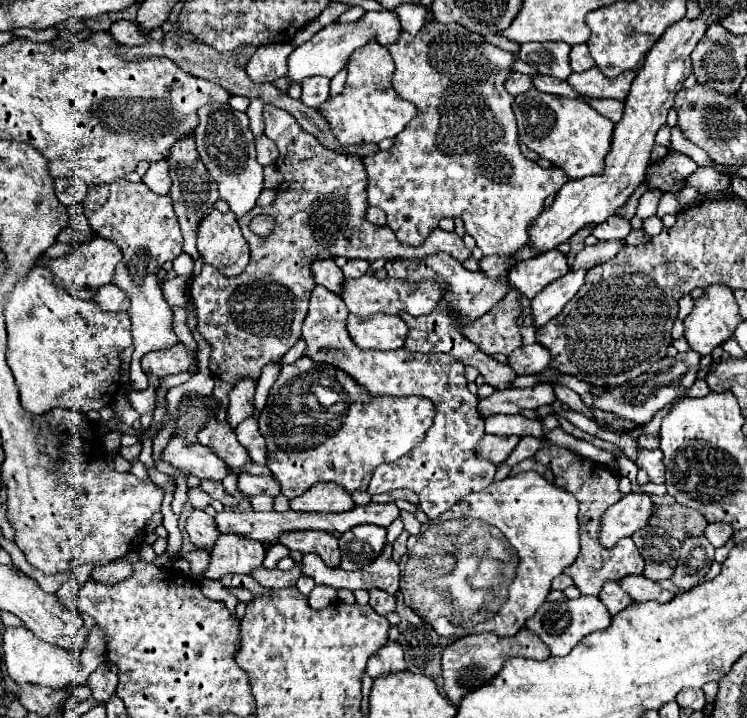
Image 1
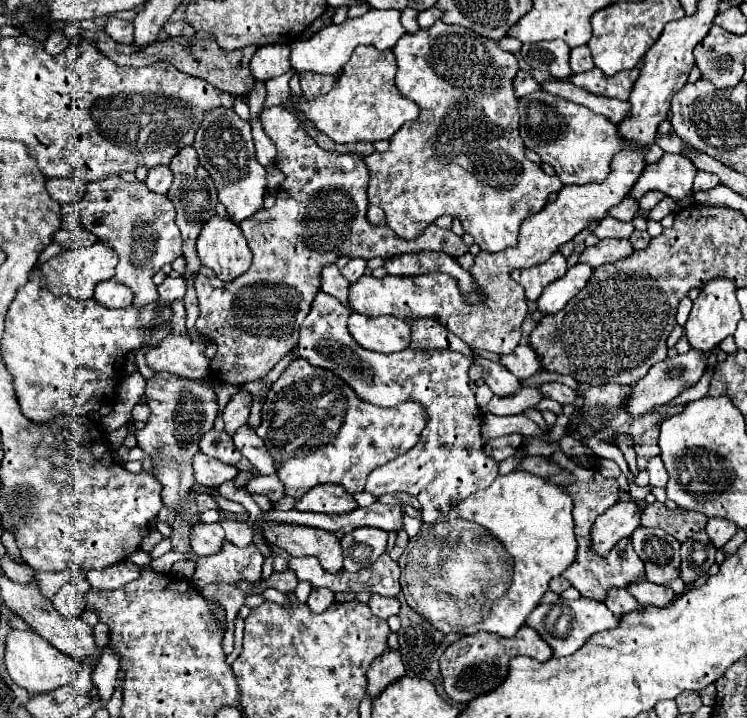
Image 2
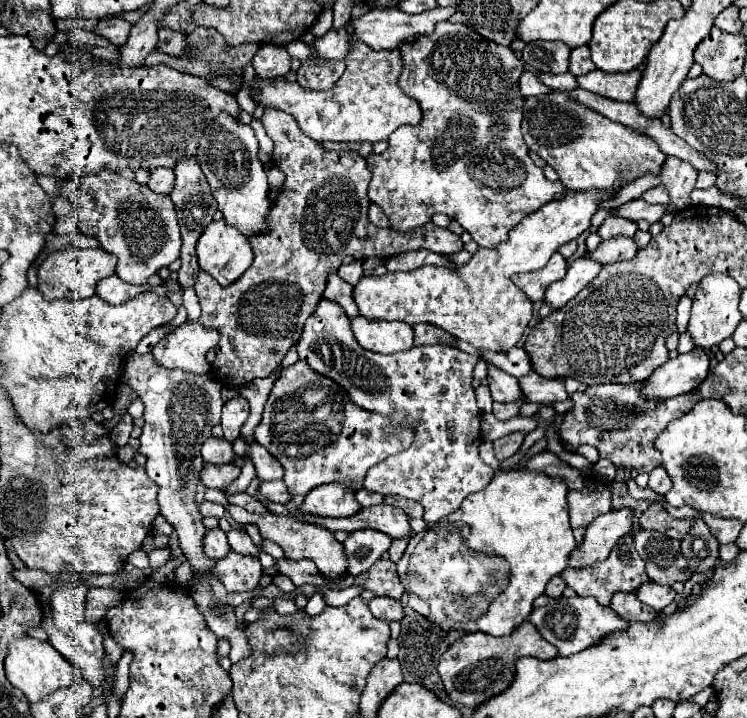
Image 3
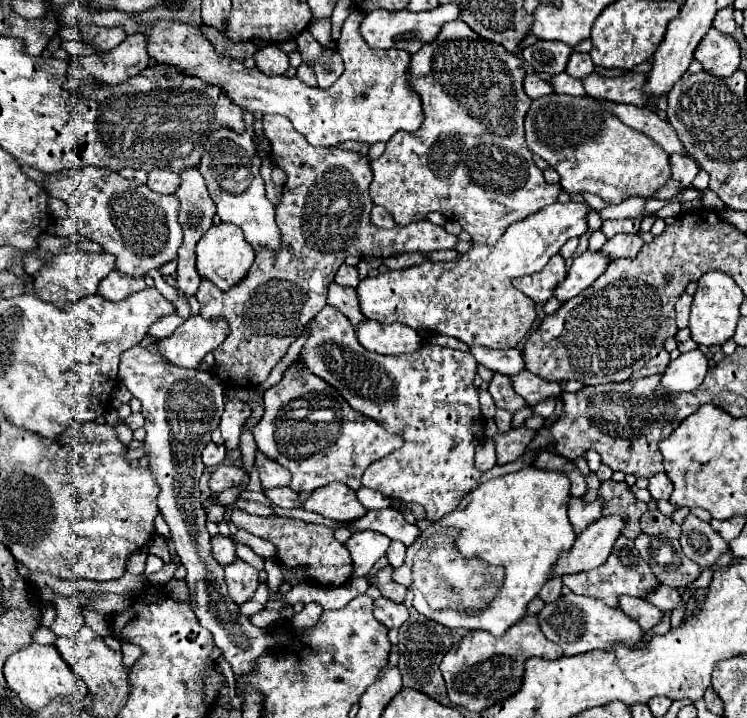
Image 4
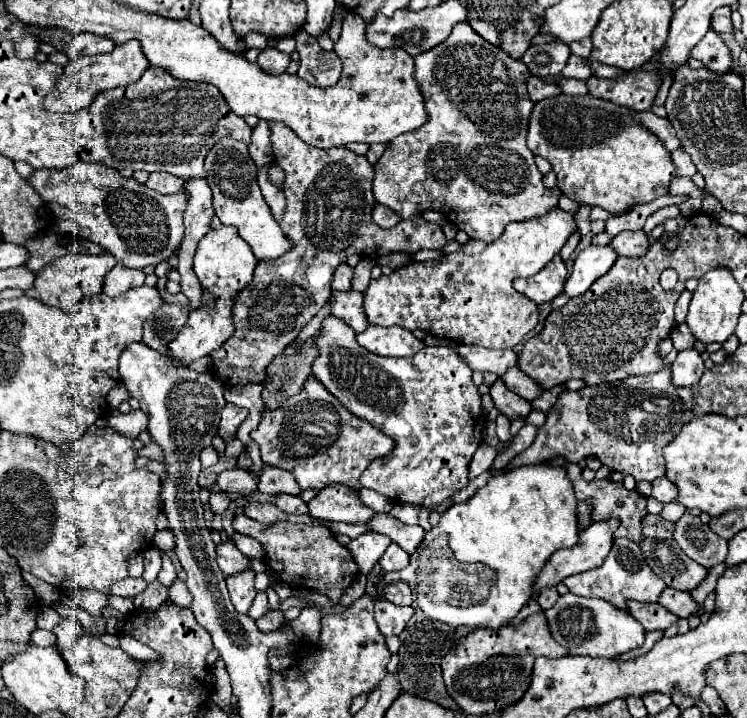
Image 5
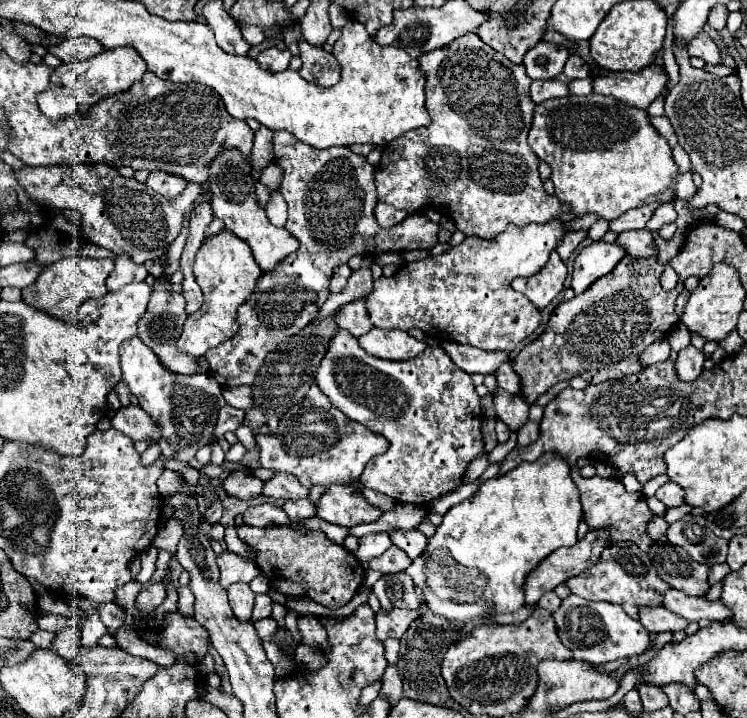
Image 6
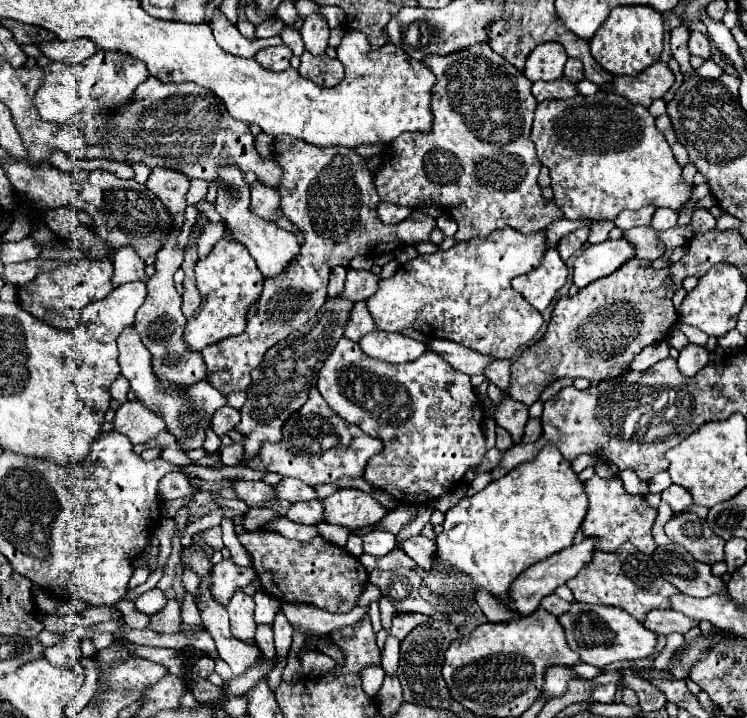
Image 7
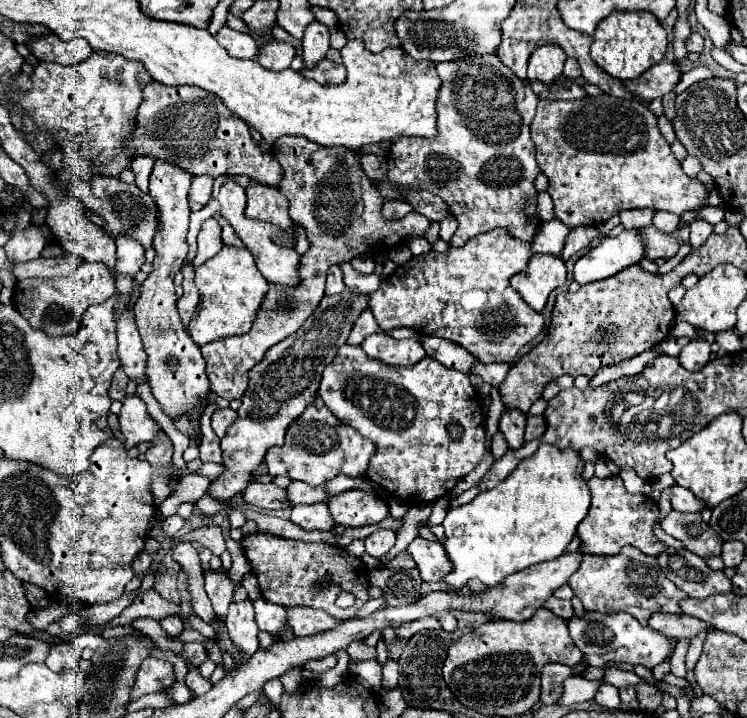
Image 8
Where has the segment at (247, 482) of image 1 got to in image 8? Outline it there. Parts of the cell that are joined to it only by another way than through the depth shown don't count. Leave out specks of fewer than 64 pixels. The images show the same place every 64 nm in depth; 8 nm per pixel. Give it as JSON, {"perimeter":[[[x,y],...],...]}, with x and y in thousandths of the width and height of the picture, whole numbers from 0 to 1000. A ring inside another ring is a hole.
{"perimeter":[[[399,702],[391,708],[388,724],[399,730],[404,738],[444,738],[450,727],[444,724],[444,716],[436,702]]]}

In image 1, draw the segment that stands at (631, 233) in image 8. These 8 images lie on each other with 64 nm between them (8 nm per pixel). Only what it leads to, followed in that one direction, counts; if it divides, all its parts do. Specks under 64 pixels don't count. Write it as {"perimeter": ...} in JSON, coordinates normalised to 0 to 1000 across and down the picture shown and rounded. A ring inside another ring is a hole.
{"perimeter":[[[763,376],[758,384],[750,390],[742,390],[734,396],[715,418],[712,418],[712,440],[715,440],[715,454],[723,457],[742,440],[752,435],[752,429],[771,412],[771,407],[782,396],[784,376]]]}

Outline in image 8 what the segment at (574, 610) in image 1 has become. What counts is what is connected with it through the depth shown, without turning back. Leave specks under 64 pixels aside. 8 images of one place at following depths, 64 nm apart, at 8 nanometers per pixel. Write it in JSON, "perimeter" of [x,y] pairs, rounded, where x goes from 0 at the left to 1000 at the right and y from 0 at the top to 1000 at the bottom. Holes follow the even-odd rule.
{"perimeter":[[[784,852],[782,861],[771,861],[771,858],[763,861],[760,872],[763,872],[763,889],[779,905],[790,928],[809,928],[811,922],[822,919],[843,928],[859,925],[865,930],[876,930],[897,919],[897,914],[902,911],[902,900],[897,889],[867,872],[859,872],[849,858],[838,852],[827,852],[827,855]]]}

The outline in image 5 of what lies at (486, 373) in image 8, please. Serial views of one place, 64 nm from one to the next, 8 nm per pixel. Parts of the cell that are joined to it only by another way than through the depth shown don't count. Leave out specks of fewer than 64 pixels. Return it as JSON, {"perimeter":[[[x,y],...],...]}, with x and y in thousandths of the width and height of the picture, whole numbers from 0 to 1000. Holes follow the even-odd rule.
{"perimeter":[[[680,513],[680,518],[675,518],[672,532],[680,543],[691,546],[693,552],[699,552],[701,557],[712,560],[715,554],[720,554],[726,549],[726,540],[701,518],[696,518],[696,513]]]}

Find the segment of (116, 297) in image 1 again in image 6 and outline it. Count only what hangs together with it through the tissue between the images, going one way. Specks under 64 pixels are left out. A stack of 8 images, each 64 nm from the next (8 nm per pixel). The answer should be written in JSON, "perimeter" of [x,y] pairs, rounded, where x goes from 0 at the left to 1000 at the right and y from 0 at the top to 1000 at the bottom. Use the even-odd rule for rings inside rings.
{"perimeter":[[[155,357],[155,373],[147,382],[147,387],[142,390],[142,398],[147,407],[163,401],[166,396],[174,393],[190,393],[198,384],[195,373],[190,368],[177,368],[177,362],[171,362],[171,357]]]}

